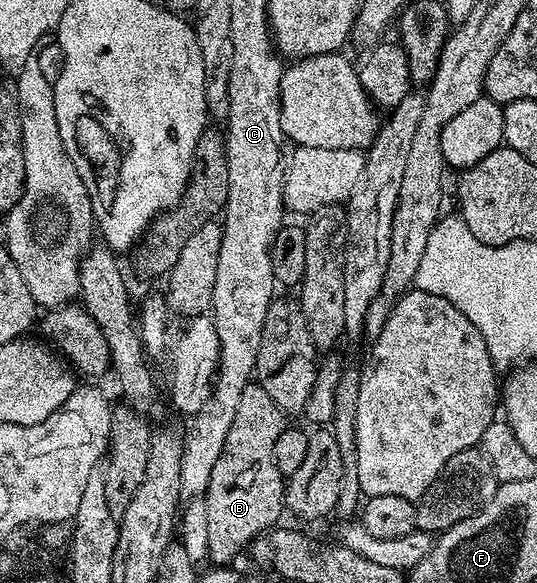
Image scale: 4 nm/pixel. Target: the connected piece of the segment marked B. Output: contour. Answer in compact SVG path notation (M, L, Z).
M250 383L243 387L239 398L239 407L235 410L235 417L231 421L230 430L227 431L226 443L211 471L210 483L203 494L207 507L207 547L209 548L208 560L214 566L225 567L236 559L240 553L244 554L253 540L261 533L274 528L283 514L285 504L285 481L279 467L275 467L275 439L287 427L286 414L263 391L263 387Z

